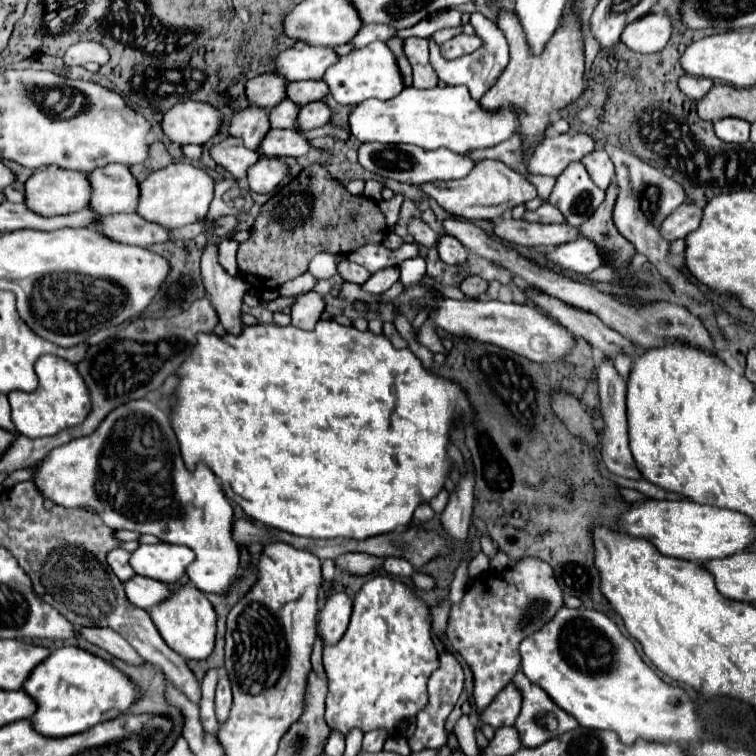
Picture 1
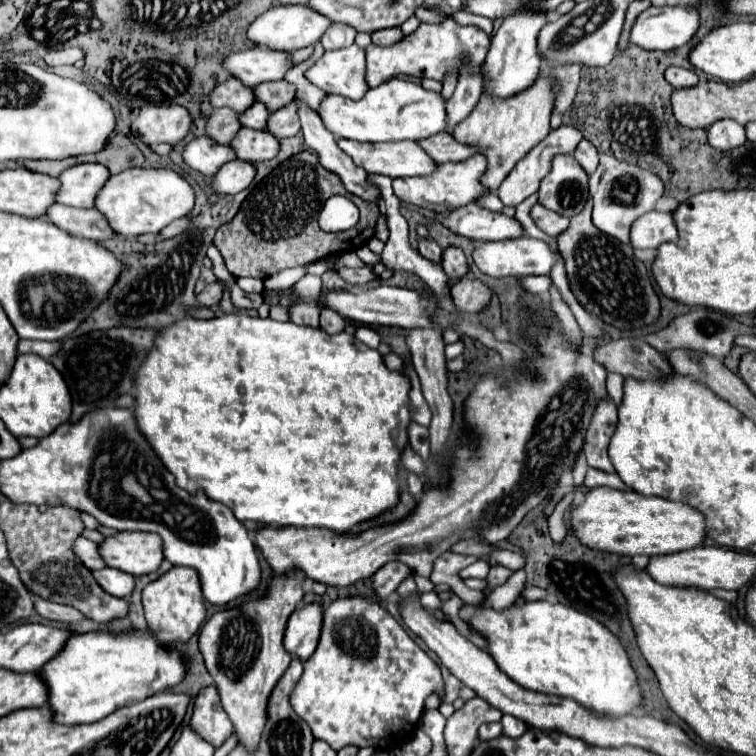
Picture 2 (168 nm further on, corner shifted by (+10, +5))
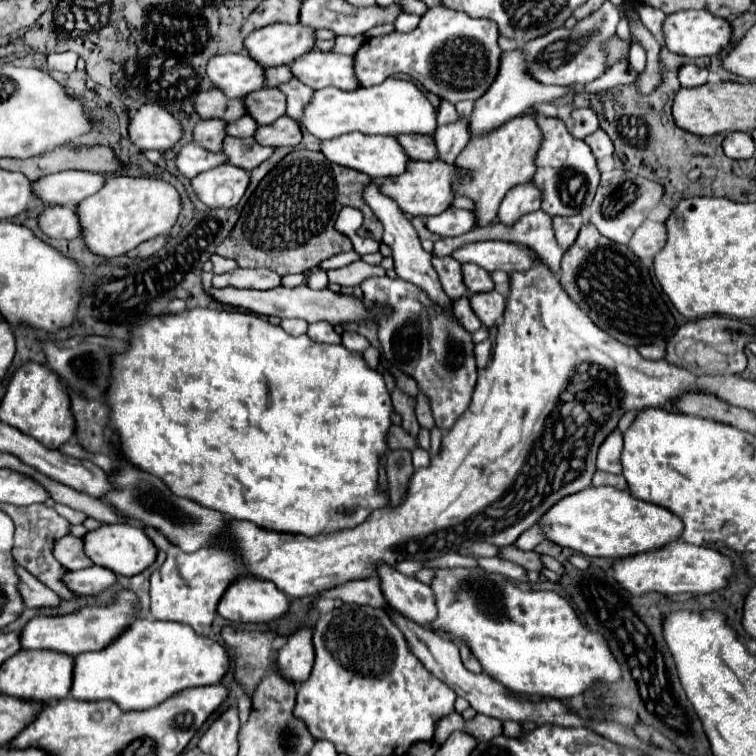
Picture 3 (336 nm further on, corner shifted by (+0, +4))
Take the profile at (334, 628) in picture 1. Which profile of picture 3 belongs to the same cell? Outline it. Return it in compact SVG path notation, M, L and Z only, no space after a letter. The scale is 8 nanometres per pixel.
M300 626L294 634L288 636L286 644L278 650L278 668L284 678L290 678L294 684L308 680L308 674L314 666L314 646L312 646L312 628Z

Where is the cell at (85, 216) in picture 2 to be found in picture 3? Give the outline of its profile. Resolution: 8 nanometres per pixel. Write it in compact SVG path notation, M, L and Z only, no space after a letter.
M48 206L40 214L40 228L50 238L82 238L80 216L70 206Z

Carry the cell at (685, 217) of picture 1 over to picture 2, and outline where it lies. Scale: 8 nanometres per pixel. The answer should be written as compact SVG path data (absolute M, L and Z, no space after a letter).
M650 211L638 217L630 229L630 245L634 249L656 249L666 241L674 241L678 231L670 213Z

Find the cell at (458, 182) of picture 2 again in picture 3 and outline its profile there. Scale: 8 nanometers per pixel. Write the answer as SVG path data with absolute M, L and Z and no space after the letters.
M432 160L432 162L412 162L412 166L408 166L408 174L402 174L400 178L384 178L380 180L380 188L384 190L384 194L388 194L392 200L398 202L400 210L404 210L406 214L412 216L434 216L440 214L444 210L448 210L456 198L452 184L456 180L468 180L470 174L466 170L462 170L456 164L448 164L442 160Z

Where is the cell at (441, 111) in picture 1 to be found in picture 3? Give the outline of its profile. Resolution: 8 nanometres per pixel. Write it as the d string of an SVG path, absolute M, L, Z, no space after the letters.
M388 78L378 86L344 92L340 88L316 90L312 102L304 110L304 126L314 136L326 140L342 134L360 132L366 136L400 136L400 134L432 134L436 130L436 108L410 80Z

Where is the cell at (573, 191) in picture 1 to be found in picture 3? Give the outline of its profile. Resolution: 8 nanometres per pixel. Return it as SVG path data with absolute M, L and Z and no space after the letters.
M538 116L538 124L544 132L544 144L536 158L538 170L532 182L540 188L540 180L542 180L542 210L548 212L550 216L580 214L584 208L592 204L600 182L596 160L584 140L576 140L568 134L562 120Z

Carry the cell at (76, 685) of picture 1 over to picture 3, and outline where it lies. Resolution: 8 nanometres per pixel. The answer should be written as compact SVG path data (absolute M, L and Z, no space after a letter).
M134 620L114 642L96 652L74 658L72 698L112 700L122 710L148 710L184 688L218 684L228 670L228 654L222 644L194 634L190 626L160 620Z

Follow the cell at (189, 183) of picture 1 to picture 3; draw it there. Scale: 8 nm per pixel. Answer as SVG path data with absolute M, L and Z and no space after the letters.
M112 176L106 180L102 190L88 196L76 208L84 226L86 246L100 256L120 256L136 248L140 242L168 234L178 220L182 200L178 190L162 178L130 178Z

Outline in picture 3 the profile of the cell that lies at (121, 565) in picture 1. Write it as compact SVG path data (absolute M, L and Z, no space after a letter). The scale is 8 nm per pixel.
M68 534L60 542L56 542L54 550L56 558L60 564L64 564L68 570L80 570L80 568L90 568L92 560L84 552L84 540L78 536Z

